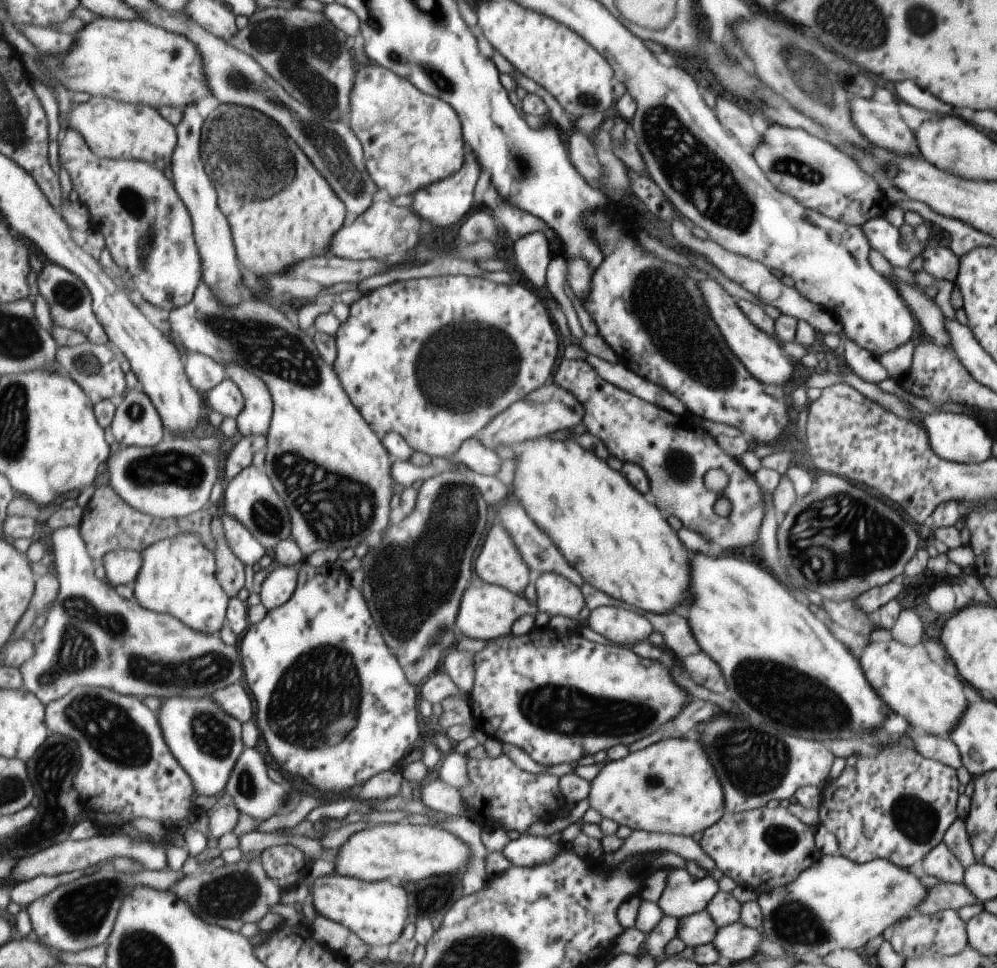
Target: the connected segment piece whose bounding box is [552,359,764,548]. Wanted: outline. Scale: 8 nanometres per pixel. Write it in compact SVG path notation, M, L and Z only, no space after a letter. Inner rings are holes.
M563 359L562 364L558 366L558 371L554 374L552 383L564 391L572 393L584 406L584 426L587 433L606 444L610 454L616 456L618 460L626 463L634 462L644 470L646 477L650 480L650 492L652 492L658 508L666 508L668 512L672 512L672 515L678 516L686 528L706 536L706 540L712 540L720 548L758 544L758 530L764 514L760 487L742 464L737 463L720 449L712 434L703 429L696 422L696 418L689 414L674 415L668 409L662 409L658 405L644 401L634 393L617 388L616 385L602 378L597 370L585 360ZM715 467L724 470L730 478L729 486L722 494L716 494L716 492L710 492L704 488L704 474ZM721 497L727 498L732 503L732 511L726 518L716 515L712 508L716 500Z

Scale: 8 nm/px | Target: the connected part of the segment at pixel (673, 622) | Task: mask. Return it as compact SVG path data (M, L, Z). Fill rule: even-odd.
M646 614L646 616L654 616L654 629L664 637L666 646L674 652L674 657L686 657L701 652L697 641L692 636L692 630L688 626L688 622L678 616L678 614Z

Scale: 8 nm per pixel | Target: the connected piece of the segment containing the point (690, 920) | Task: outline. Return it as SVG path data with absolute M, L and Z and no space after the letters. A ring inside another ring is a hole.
M702 910L701 912L678 919L677 937L684 941L686 947L696 948L714 941L717 932L712 918Z

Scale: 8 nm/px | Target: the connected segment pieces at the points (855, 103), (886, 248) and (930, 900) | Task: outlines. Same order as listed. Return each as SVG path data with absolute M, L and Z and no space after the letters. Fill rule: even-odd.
M850 95L849 112L853 126L872 144L891 152L920 155L915 136L899 114L900 105Z
M870 218L860 226L871 242L871 248L874 248L885 260L888 260L892 267L901 268L910 267L915 258L926 248L925 244L920 243L916 238L906 242L906 248L900 246L901 240L899 229L894 228L886 218Z
M944 883L936 884L930 888L915 910L918 913L932 915L947 909L960 909L967 905L980 903L970 893L970 890L963 883Z

